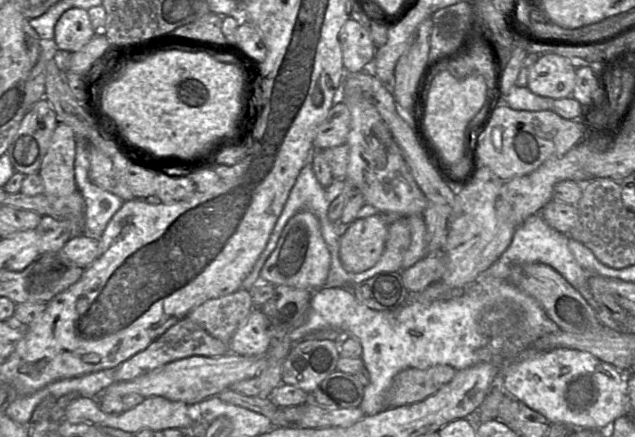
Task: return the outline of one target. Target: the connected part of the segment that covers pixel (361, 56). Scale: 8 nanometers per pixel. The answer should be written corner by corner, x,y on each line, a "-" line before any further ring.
349,18
341,28
339,41
346,74
371,71
376,46
368,30
359,21

